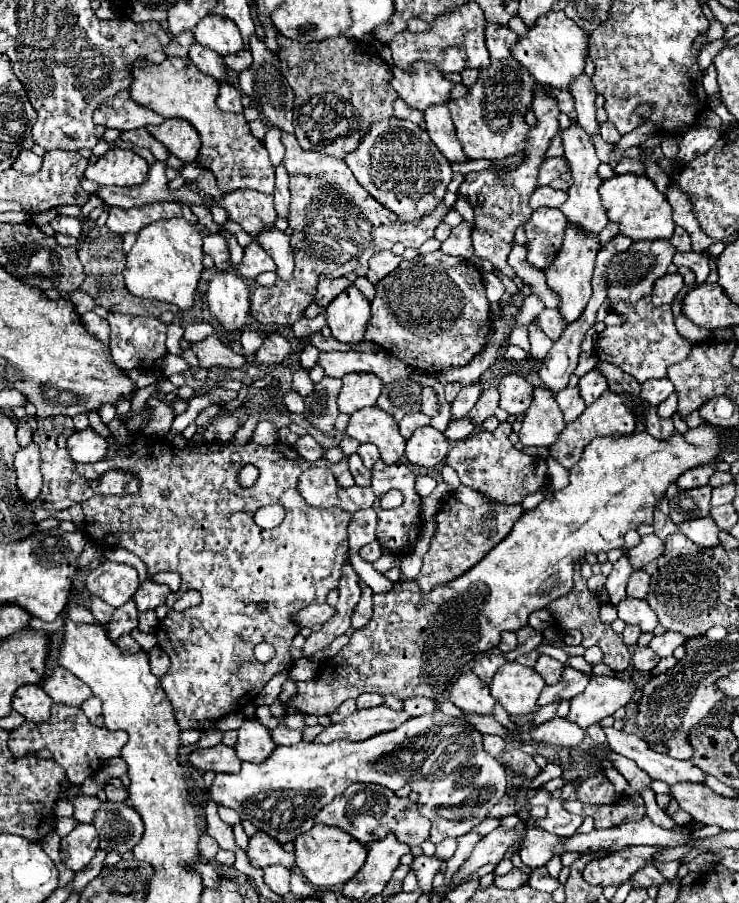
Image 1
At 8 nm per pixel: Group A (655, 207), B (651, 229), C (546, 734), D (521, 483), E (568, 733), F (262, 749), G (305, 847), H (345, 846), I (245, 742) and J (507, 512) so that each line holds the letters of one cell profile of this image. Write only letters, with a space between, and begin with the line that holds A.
A B
C E
D
F I
G H
J

